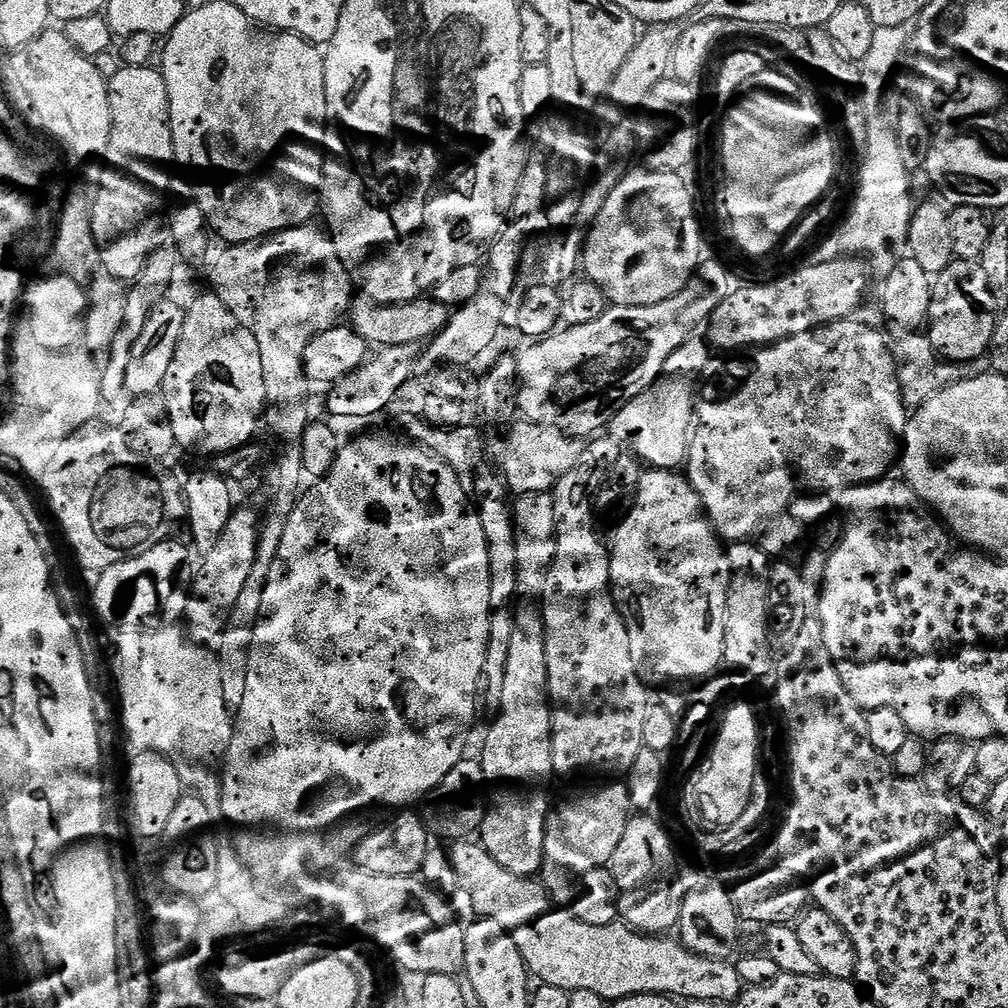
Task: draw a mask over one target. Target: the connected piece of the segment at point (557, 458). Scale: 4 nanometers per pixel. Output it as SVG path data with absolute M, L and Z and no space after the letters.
M525 420L515 421L502 448L502 477L509 491L516 496L550 492L558 481L578 464L585 443L567 436L556 427L542 426Z

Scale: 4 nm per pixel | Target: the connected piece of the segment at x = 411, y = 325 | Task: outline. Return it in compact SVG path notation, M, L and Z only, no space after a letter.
M360 294L352 301L350 327L369 346L375 346L377 349L410 344L423 345L443 331L448 324L449 317L449 305L438 302L434 298L411 300L405 304L379 304L371 300L369 296Z

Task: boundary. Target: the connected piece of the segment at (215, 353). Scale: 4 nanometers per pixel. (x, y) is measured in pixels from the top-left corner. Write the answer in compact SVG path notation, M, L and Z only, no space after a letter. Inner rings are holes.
M200 294L192 305L186 308L186 326L182 326L182 338L178 338L178 350L174 350L174 362L170 362L170 370L166 373L164 387L162 389L166 398L166 407L170 410L170 422L174 426L174 438L181 449L193 448L196 452L212 452L211 454L223 454L232 452L236 448L243 448L244 445L253 443L257 439L256 431L260 428L260 415L268 404L266 394L266 378L262 378L262 354L258 354L258 342L254 342L254 334L230 314L226 308L226 302L214 294Z

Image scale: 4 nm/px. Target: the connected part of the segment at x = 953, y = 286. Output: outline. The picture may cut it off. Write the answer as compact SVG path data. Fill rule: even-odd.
M953 259L946 270L936 275L926 335L943 359L954 364L971 365L972 360L978 359L983 352L985 355L991 349L997 319L998 305L990 290L990 278L986 278L979 260Z

